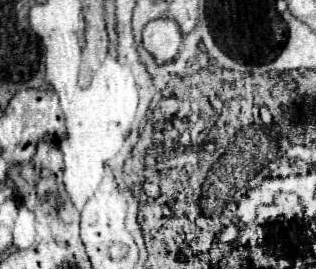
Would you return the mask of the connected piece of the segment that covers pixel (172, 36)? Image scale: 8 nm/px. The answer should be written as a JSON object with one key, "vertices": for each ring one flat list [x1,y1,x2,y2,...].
{"vertices":[[161,17,145,25,143,47,155,57,157,63,171,61,181,45,181,29,175,19]]}

